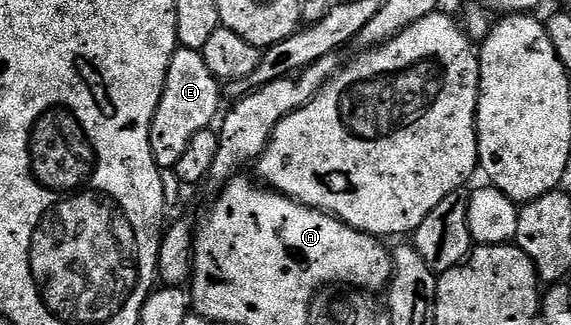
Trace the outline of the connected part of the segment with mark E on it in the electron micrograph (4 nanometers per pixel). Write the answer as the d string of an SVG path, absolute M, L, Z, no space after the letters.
M181 47L175 52L169 62L161 100L151 121L151 153L158 167L172 169L179 157L183 157L191 137L214 126L222 110L221 91L223 95L222 84L211 73L211 69L207 69L207 61L203 61L200 51Z

